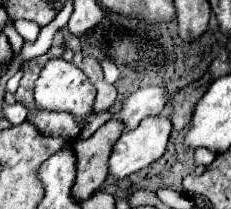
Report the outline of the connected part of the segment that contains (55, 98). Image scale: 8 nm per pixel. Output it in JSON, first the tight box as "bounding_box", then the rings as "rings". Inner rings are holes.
{"bounding_box":[35,58,113,140],"rings":[[[51,58],[35,82],[35,106],[37,106],[37,110],[69,112],[81,124],[81,134],[77,140],[89,138],[99,126],[103,126],[105,122],[109,122],[113,118],[113,114],[109,110],[107,112],[95,112],[93,110],[95,94],[97,92],[93,88],[93,84],[89,84],[89,78],[75,64],[69,64],[67,60],[61,60],[61,58]]]}

